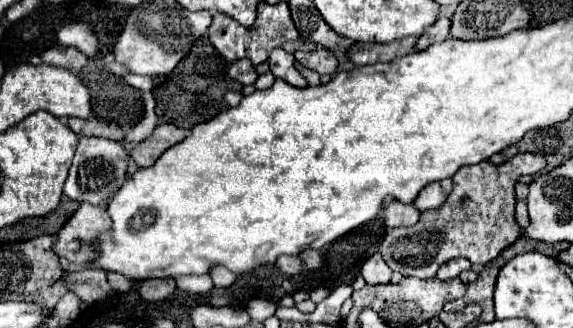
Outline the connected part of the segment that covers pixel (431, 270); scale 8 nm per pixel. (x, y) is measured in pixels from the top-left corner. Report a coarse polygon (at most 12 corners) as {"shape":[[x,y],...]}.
{"shape":[[530,152],[462,166],[440,208],[394,228],[382,258],[434,278],[454,258],[488,264],[522,234],[514,184]]}

